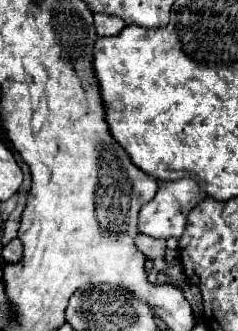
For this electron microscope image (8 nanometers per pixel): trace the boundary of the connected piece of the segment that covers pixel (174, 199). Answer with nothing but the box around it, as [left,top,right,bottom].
[138,178,206,238]

